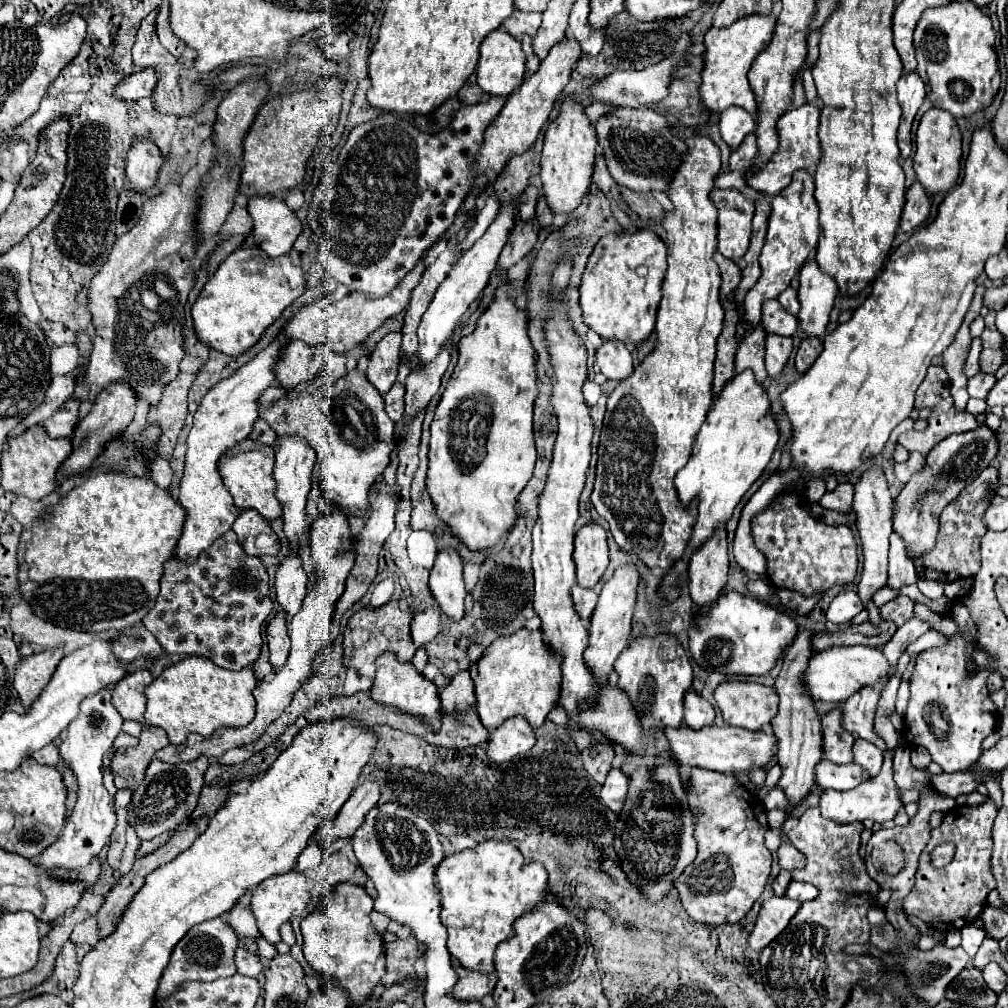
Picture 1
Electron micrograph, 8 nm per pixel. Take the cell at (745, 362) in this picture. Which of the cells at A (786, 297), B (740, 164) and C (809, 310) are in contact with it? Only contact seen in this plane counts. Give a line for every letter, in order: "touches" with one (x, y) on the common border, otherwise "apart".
A: apart
B: apart
C: apart

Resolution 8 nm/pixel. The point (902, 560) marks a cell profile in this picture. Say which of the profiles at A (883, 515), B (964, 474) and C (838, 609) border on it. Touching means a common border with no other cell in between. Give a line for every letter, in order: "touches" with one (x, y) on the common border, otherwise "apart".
A: touches (888, 557)
B: touches (905, 547)
C: apart

